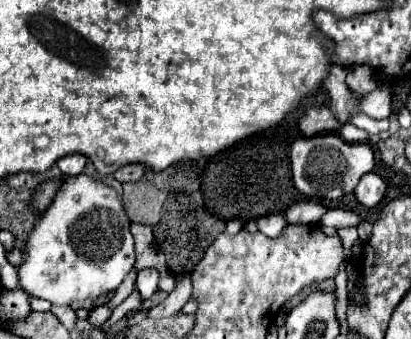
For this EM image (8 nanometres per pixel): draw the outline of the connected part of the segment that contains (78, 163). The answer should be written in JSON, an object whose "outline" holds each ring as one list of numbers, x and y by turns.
{"outline":[[69,155,69,157,63,157,61,161,57,161,57,167,61,169,63,175,71,175,73,177,73,175,77,175,77,173,83,171,85,163,87,163,85,157,81,157,81,155]]}

